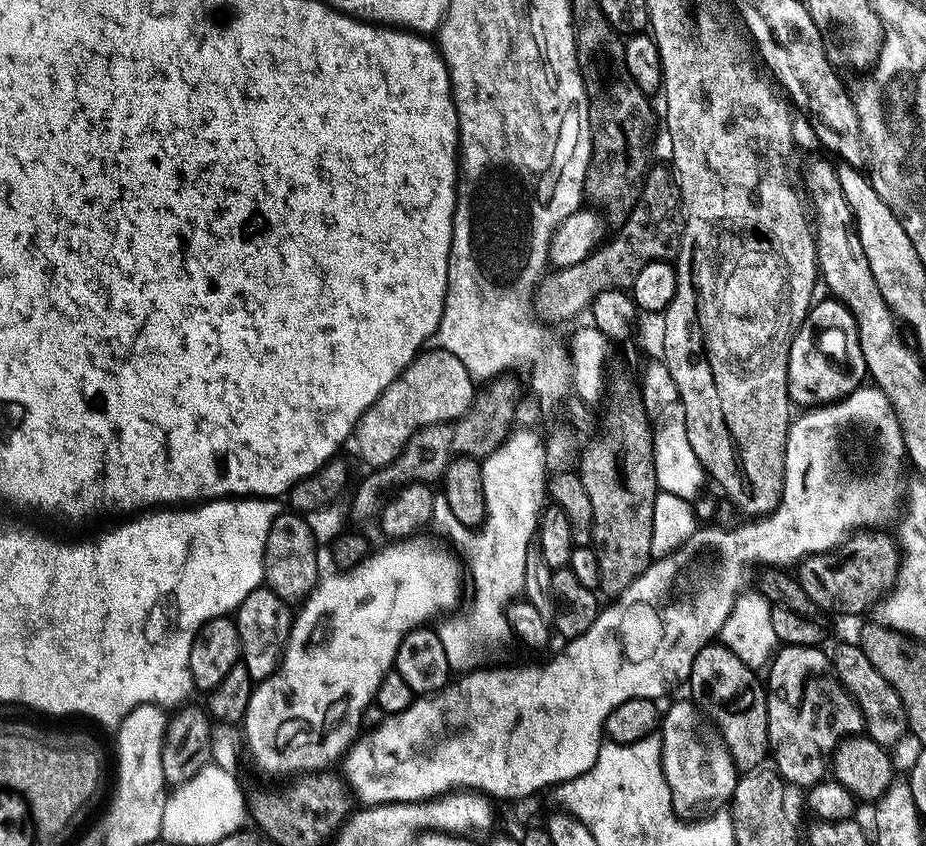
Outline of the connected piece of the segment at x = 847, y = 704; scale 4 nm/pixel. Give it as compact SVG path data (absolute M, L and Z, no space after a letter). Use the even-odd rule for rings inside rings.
M793 644L786 646L786 654L788 654L788 656L794 656L794 658L796 658L796 656L802 656L806 662L810 662L810 664L820 664L820 666L822 666L820 670L816 670L816 672L812 674L812 684L810 684L808 688L804 688L804 692L798 696L796 704L792 706L794 712L796 712L794 716L798 716L798 718L782 718L782 724L776 726L776 714L778 714L778 712L784 712L782 706L786 706L786 704L768 702L768 750L771 763L774 765L776 771L780 773L780 777L783 778L785 785L792 786L792 784L797 784L801 790L812 788L829 775L832 756L835 755L836 749L849 738L848 735L842 734L842 732L832 732L832 738L826 738L826 740L824 740L824 738L820 736L820 726L836 726L836 720L838 720L838 722L840 722L838 726L844 726L844 730L850 726L852 736L861 735L866 728L864 711L860 709L854 697L842 686L838 674L832 669L831 655L829 655L827 651L823 652L822 649L823 647L820 646L815 648L811 648L810 646L794 646Z

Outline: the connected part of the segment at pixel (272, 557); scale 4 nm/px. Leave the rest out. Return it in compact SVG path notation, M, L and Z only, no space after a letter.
M292 510L281 511L280 516L272 520L270 534L264 536L264 584L266 587L274 594L278 594L278 598L282 598L289 606L296 606L307 600L318 583L316 551L318 551L318 545L314 534L310 534L307 519Z

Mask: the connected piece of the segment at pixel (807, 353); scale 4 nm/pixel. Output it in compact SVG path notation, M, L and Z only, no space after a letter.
M835 298L817 299L808 309L790 346L788 398L796 406L833 404L865 383L868 367L862 358L858 330L850 310Z

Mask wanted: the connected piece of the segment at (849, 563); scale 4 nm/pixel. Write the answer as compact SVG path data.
M862 530L853 534L838 548L828 552L816 552L799 561L798 579L802 590L810 594L817 609L828 612L845 612L852 616L855 612L875 609L895 589L900 574L901 549L897 541L883 536L880 530Z

